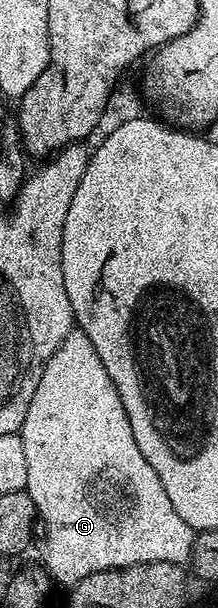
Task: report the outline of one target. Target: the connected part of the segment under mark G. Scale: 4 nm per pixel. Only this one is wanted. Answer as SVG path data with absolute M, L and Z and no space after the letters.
M74 327L67 335L67 339L63 339L63 343L59 343L55 355L51 355L51 359L47 359L47 367L43 367L39 387L35 387L35 395L31 398L31 407L27 407L27 419L23 419L19 436L23 439L23 451L27 455L27 487L25 492L31 495L31 499L35 503L40 524L42 526L45 524L45 561L43 560L43 567L49 572L49 576L53 578L58 586L72 587L78 585L80 581L87 579L87 575L95 575L99 571L111 571L112 569L131 567L139 563L175 563L176 565L184 566L192 558L195 530L179 516L179 511L175 511L175 506L171 504L171 499L167 499L167 491L163 491L163 483L159 483L159 475L155 475L155 470L151 468L151 463L147 463L147 459L143 459L143 451L139 451L139 443L135 443L135 435L131 431L131 423L127 419L127 411L123 407L123 399L119 399L119 391L115 391L115 383L111 383L111 375L107 375L107 367L103 367L103 359L99 359L99 351L95 351L95 347L91 347L91 339L87 339L87 335L83 330Z

